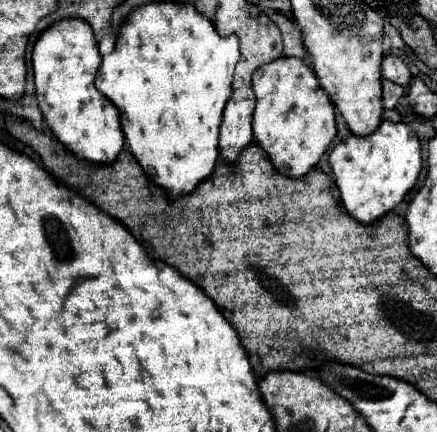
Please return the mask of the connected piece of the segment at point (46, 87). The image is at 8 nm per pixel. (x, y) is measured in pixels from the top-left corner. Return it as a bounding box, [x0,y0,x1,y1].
[33,19,125,165]

